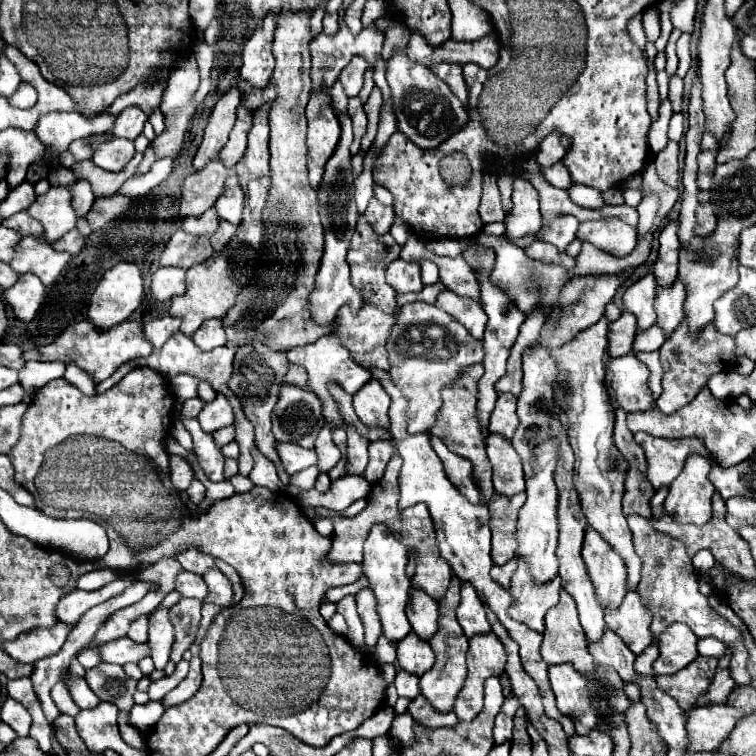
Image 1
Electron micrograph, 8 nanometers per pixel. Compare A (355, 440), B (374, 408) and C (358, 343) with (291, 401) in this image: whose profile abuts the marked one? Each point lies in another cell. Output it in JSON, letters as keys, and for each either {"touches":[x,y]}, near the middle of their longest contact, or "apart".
{"A":"apart","B":"apart","C":"apart"}

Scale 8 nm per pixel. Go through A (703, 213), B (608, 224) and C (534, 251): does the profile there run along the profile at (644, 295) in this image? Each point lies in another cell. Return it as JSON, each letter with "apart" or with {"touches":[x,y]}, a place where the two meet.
{"A":"apart","B":"apart","C":"apart"}

